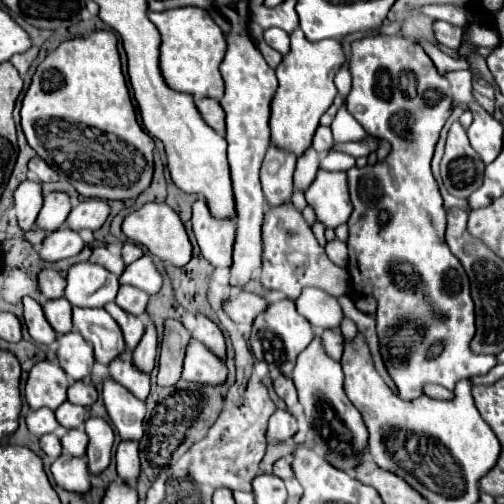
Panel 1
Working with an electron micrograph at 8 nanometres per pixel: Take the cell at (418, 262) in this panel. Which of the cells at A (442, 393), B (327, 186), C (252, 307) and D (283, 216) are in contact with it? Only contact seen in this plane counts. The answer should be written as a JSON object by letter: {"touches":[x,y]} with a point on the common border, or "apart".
{"A":{"touches":[436,384]},"B":{"touches":[350,201]},"C":"apart","D":{"touches":[349,279]}}

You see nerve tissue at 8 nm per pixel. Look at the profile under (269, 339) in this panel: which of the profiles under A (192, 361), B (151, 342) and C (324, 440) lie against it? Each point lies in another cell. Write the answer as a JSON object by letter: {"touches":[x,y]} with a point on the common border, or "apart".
{"A":"apart","B":"apart","C":{"touches":[301,352]}}

